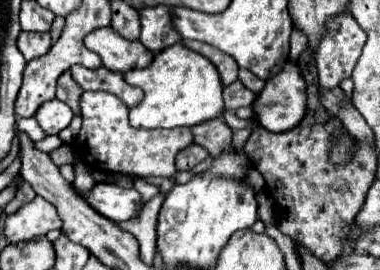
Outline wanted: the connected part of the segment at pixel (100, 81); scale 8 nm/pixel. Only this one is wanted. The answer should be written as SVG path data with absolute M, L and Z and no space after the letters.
M75 65L71 67L71 75L77 81L77 85L83 91L107 91L117 95L129 109L139 103L139 99L143 99L143 91L139 91L137 87L131 87L121 73L113 73L105 67L99 69L87 69L83 65Z

